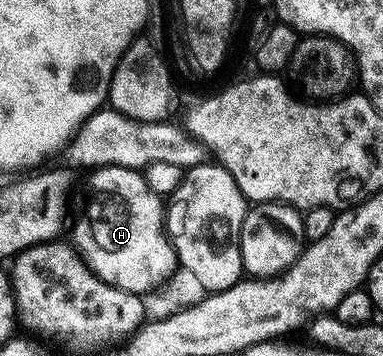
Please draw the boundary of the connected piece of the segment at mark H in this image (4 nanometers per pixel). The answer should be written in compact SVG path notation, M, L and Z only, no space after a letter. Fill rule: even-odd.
M96 167L90 175L91 200L87 203L87 215L81 216L75 223L73 247L100 281L142 296L158 287L177 267L175 249L165 230L164 200L149 189L142 174L134 167Z

